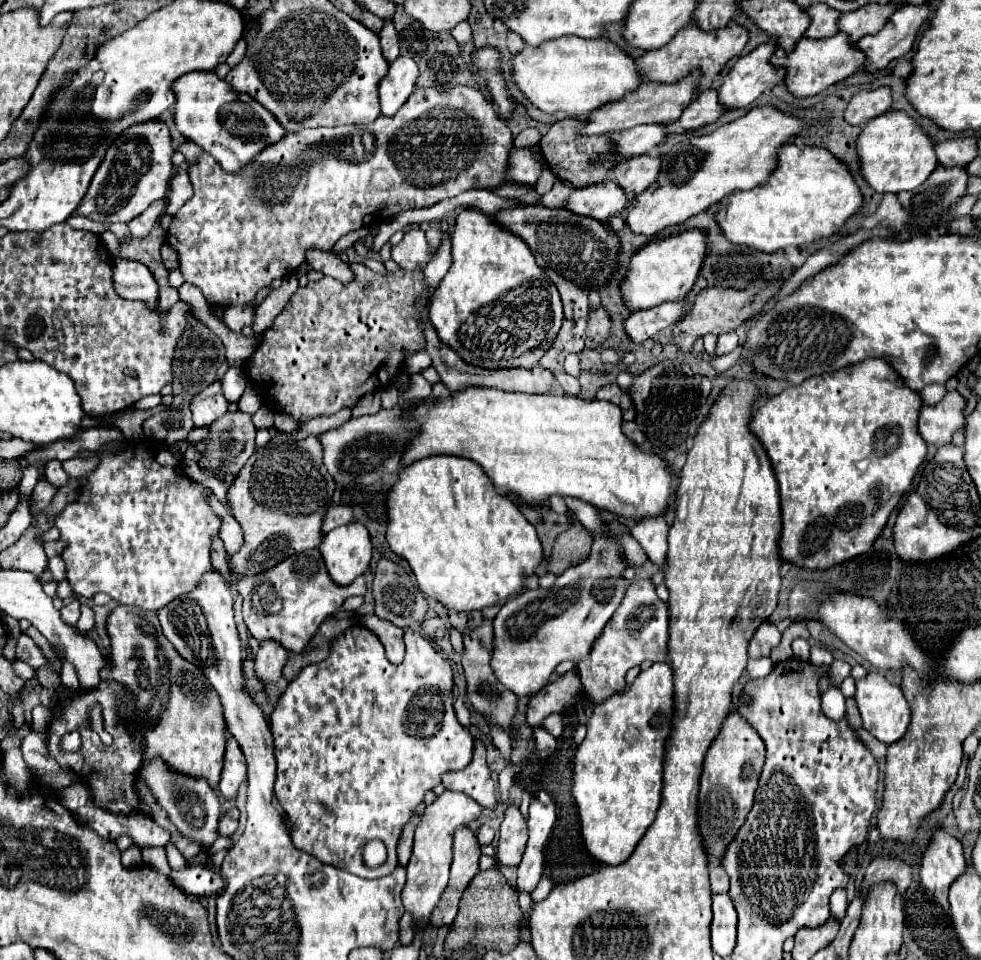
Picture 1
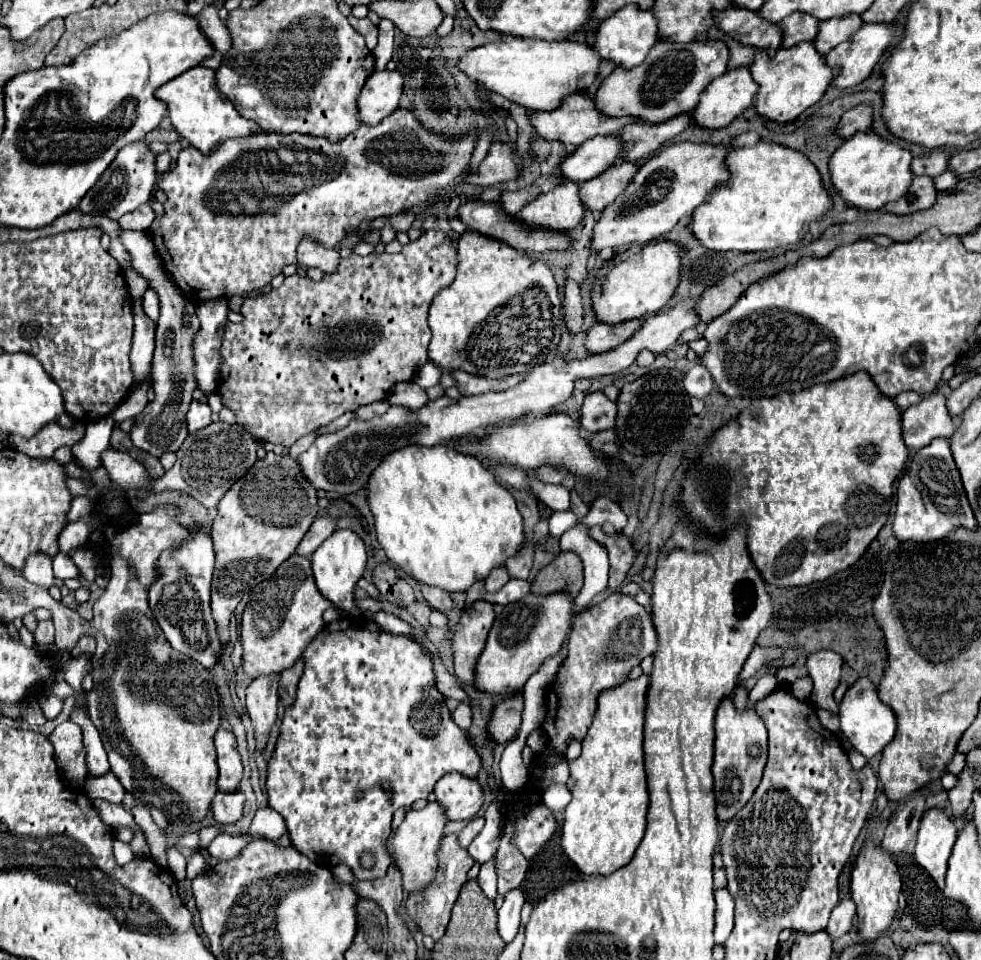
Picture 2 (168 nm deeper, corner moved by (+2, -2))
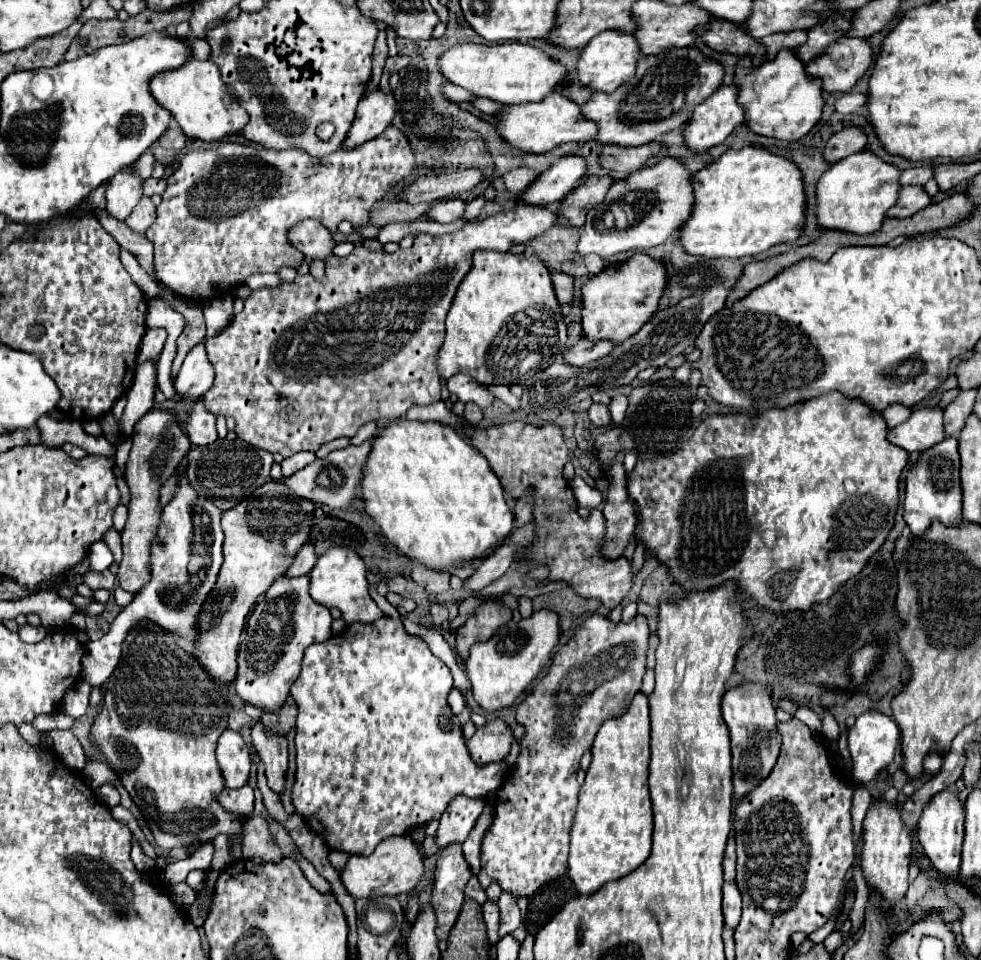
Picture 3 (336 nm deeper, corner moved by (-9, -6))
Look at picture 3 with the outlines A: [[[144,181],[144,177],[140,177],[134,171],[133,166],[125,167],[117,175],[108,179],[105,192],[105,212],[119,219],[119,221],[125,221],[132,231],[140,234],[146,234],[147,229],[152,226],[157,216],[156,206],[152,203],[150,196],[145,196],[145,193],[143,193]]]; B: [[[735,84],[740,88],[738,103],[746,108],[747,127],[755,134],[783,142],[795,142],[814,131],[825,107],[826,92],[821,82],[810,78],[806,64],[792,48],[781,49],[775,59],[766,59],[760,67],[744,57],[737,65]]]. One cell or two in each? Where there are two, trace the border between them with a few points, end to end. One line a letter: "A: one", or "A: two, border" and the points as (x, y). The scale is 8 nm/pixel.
A: two, border (144, 196), (138, 201), (125, 220)
B: one

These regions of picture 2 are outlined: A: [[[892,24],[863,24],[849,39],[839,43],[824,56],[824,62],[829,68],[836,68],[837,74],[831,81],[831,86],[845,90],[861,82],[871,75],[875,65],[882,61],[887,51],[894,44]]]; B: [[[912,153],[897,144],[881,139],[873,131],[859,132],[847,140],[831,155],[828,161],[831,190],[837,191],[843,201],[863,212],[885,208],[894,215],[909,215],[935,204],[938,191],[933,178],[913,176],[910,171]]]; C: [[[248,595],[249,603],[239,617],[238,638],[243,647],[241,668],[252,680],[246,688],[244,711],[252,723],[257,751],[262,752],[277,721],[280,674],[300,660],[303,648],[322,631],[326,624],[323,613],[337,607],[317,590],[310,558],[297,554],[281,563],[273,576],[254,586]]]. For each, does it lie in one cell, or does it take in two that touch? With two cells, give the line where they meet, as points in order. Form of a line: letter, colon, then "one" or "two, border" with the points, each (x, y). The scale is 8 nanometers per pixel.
A: one
B: two, border (914, 176), (907, 190), (897, 199), (888, 202), (884, 207)
C: two, border (279, 674), (266, 674), (252, 680)

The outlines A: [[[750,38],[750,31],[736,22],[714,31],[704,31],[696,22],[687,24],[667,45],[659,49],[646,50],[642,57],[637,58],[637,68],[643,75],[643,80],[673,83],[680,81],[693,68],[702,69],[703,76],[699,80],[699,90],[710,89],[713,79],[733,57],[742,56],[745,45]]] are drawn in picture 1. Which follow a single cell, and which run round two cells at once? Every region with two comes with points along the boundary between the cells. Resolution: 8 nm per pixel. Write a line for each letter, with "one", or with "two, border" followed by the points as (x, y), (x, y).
A: one

